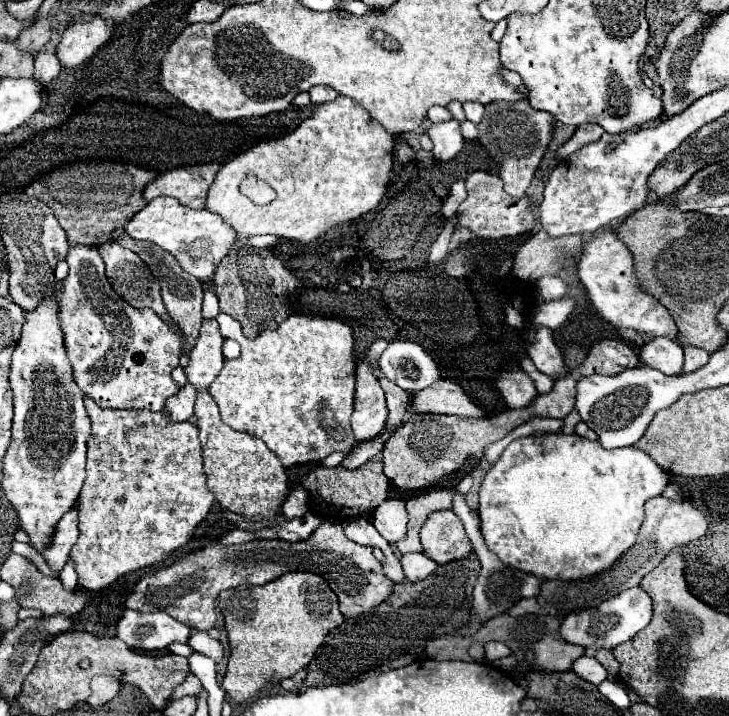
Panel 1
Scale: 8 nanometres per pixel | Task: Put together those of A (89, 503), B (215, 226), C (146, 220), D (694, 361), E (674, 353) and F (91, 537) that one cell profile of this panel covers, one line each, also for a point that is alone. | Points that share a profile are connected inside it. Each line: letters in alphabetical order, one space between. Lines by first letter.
A F
B C
D
E

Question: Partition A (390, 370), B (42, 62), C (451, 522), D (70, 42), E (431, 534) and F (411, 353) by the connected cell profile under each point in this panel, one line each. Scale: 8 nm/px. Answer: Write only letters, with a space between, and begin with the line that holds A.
A F
B
C E
D

